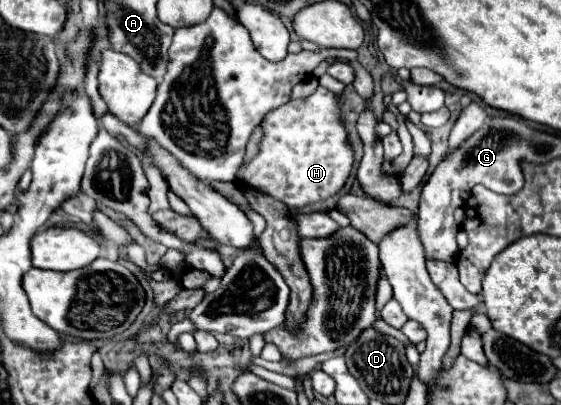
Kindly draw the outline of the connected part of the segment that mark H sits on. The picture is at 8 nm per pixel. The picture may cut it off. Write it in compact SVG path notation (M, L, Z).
M318 86L312 96L290 100L268 112L262 126L264 138L260 142L260 154L240 168L240 182L268 192L288 208L302 208L320 202L322 198L334 196L344 186L352 168L352 150L346 140L334 92Z

